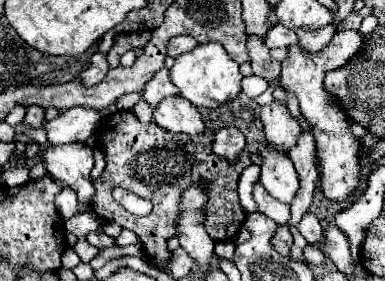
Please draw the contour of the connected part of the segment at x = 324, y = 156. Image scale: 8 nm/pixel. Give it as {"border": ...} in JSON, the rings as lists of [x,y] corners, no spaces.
{"border":[[[342,30],[336,32],[332,42],[322,48],[318,54],[310,54],[306,52],[300,44],[290,46],[288,48],[288,56],[282,62],[282,86],[296,94],[298,104],[302,114],[310,120],[312,124],[312,132],[316,138],[316,156],[318,156],[318,164],[320,164],[320,182],[322,182],[322,190],[324,196],[330,200],[346,200],[346,196],[358,186],[358,174],[360,174],[360,166],[358,166],[358,140],[350,134],[348,126],[348,118],[344,116],[344,112],[340,112],[340,108],[336,106],[336,100],[324,90],[324,74],[328,70],[336,70],[340,66],[344,66],[354,54],[358,54],[362,50],[362,42],[364,36],[360,32],[354,30]]]}

